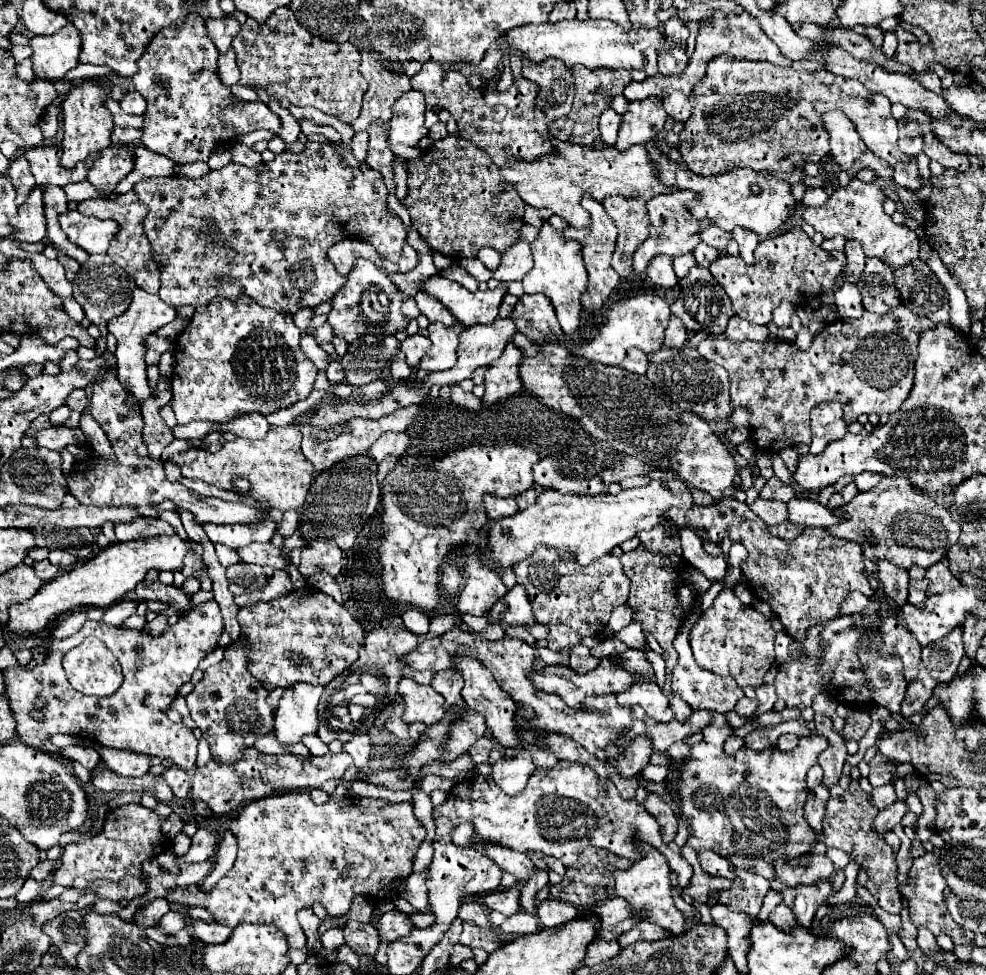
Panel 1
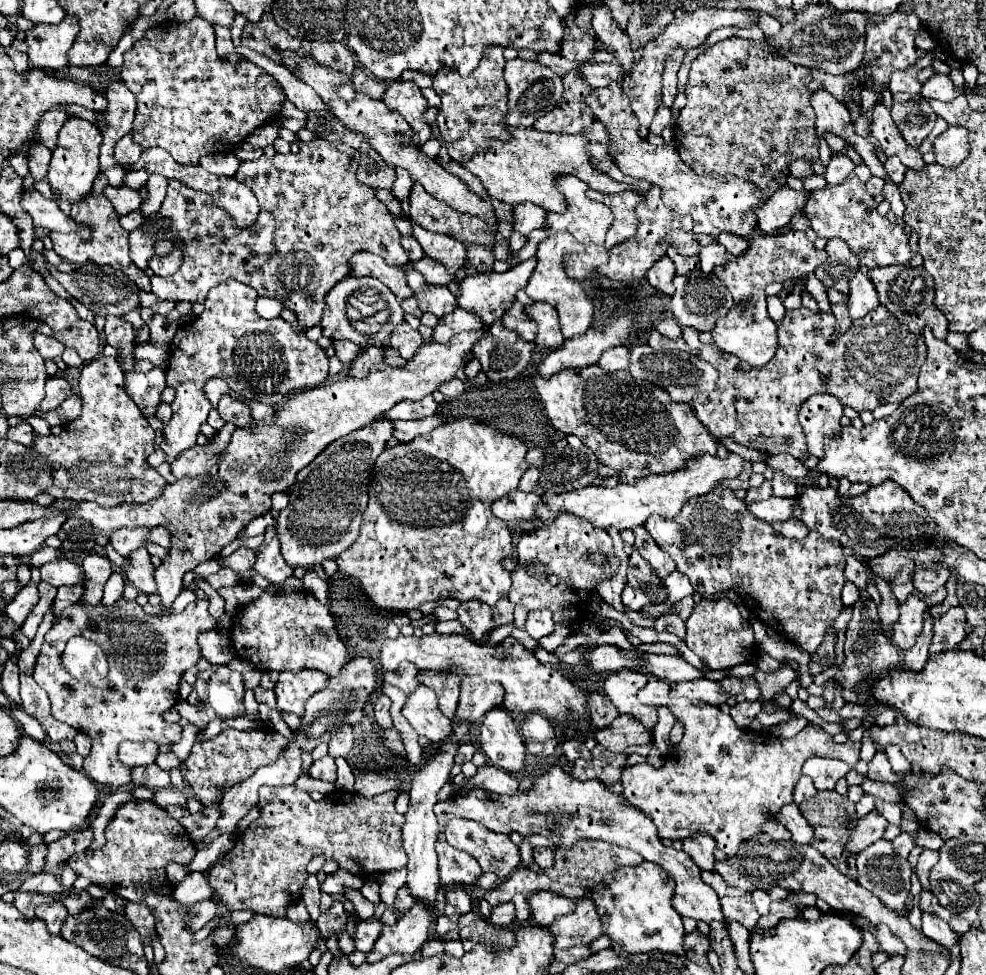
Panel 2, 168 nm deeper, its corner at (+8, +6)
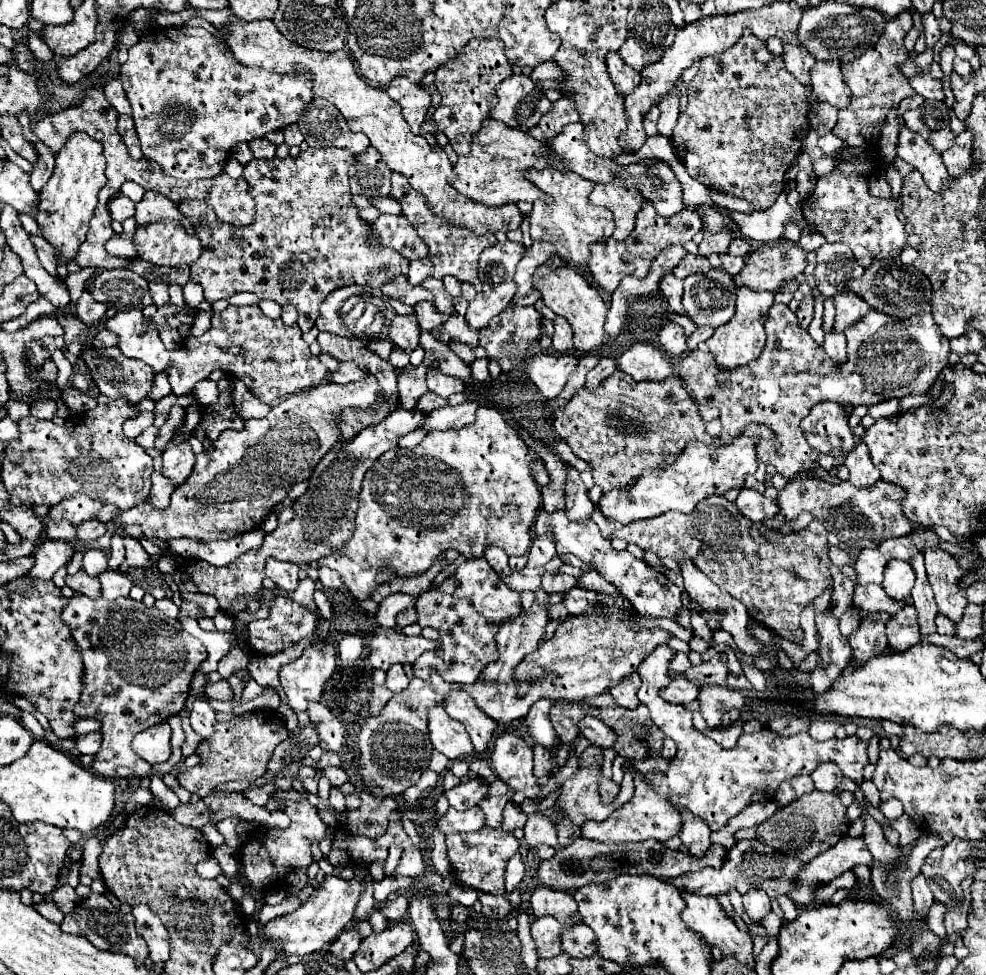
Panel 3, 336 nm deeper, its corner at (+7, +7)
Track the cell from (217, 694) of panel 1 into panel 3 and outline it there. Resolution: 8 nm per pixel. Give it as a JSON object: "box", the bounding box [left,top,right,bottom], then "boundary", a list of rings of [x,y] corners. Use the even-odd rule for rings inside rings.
{"box":[205,679,235,701],"boundary":[[[221,679],[217,683],[207,683],[205,693],[209,699],[219,699],[219,701],[233,701],[233,697],[235,697],[231,685],[225,679]]]}

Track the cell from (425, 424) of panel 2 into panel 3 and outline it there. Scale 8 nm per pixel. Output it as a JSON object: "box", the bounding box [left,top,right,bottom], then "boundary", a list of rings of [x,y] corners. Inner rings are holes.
{"box":[419,401,479,431],"boundary":[[[465,401],[457,407],[441,407],[437,411],[431,411],[429,415],[425,415],[425,421],[419,425],[419,429],[423,431],[447,431],[447,429],[459,429],[465,427],[473,421],[475,417],[475,409],[479,405],[475,401]]]}

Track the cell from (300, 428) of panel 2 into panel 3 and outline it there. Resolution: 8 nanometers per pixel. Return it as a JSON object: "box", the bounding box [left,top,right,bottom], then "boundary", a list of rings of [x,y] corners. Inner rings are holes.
{"box":[111,375,379,541],"boundary":[[[373,375],[345,385],[323,383],[309,391],[289,395],[271,407],[265,419],[249,419],[239,431],[223,431],[217,443],[197,455],[191,475],[173,491],[169,507],[157,509],[151,503],[141,503],[113,515],[111,523],[119,529],[137,525],[145,539],[151,541],[173,537],[215,541],[257,529],[271,509],[285,499],[285,493],[295,483],[309,479],[321,457],[341,441],[341,413],[345,409],[369,411],[379,397],[379,383]]]}

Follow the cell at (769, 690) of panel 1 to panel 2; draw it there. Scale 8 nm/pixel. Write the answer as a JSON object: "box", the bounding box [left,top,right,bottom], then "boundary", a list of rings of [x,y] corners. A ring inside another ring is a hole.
{"box":[730,702,762,728],"boundary":[[[740,702],[736,704],[732,710],[730,710],[730,716],[734,718],[734,722],[740,726],[740,728],[748,728],[752,724],[752,720],[756,718],[756,714],[762,710],[762,702]]]}

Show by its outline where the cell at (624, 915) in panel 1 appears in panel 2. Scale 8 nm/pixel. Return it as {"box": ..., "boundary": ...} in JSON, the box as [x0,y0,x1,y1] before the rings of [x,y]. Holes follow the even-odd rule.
{"box":[548,898,604,948],"boundary":[[[590,898],[578,900],[576,902],[576,910],[568,916],[558,916],[552,926],[548,926],[548,930],[552,930],[552,934],[556,936],[556,948],[572,948],[578,944],[588,946],[592,940],[596,940],[598,936],[604,934],[604,924],[600,924],[600,916],[596,912],[596,906]]]}

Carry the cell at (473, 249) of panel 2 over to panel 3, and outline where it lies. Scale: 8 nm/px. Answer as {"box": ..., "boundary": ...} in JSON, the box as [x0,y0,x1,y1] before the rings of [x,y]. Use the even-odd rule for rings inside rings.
{"box":[391,173,495,291],"boundary":[[[393,173],[393,177],[391,177],[391,197],[395,197],[401,203],[403,215],[409,219],[409,223],[413,223],[413,227],[419,233],[419,237],[429,247],[429,259],[433,263],[433,277],[443,279],[445,275],[453,275],[459,281],[471,283],[479,291],[481,289],[481,281],[477,277],[477,261],[479,261],[479,255],[481,255],[483,249],[495,245],[495,235],[475,235],[469,229],[451,227],[443,217],[439,217],[437,213],[433,215],[425,195],[417,193],[413,187],[409,187],[407,179],[397,175],[397,173]]]}

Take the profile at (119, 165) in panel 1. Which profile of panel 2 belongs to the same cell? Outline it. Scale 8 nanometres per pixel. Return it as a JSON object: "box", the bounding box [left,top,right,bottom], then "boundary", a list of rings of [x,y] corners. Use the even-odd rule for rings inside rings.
{"box":[114,134,142,166],"boundary":[[[126,134],[124,138],[120,138],[118,144],[114,146],[114,156],[120,166],[134,164],[140,158],[140,154],[142,154],[142,148],[132,140],[132,134]]]}

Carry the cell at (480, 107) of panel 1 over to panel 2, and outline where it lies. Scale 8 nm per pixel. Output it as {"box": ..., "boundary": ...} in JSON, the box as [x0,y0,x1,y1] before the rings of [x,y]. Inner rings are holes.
{"box":[432,45,508,164],"boundary":[[[489,45],[484,50],[480,66],[468,78],[462,78],[450,68],[440,68],[440,72],[432,76],[434,78],[432,88],[442,98],[442,106],[436,122],[442,138],[446,140],[448,154],[452,156],[452,160],[460,164],[468,162],[474,152],[488,148],[490,138],[500,138],[500,140],[508,138],[504,130],[504,116],[508,112],[508,106],[506,106],[508,88],[502,76],[504,64],[506,64],[503,52],[504,48],[501,46]]]}

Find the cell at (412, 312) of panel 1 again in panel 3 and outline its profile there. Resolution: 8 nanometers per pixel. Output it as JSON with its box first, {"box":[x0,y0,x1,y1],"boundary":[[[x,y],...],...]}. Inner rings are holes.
{"box":[415,301,447,329],"boundary":[[[419,301],[415,305],[415,313],[417,313],[417,321],[421,329],[435,329],[439,327],[443,321],[447,321],[445,315],[441,315],[431,301]]]}

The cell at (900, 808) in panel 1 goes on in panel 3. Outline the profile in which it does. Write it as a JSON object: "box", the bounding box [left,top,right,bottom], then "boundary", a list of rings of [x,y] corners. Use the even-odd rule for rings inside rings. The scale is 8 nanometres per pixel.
{"box":[789,835,871,907],"boundary":[[[845,835],[835,847],[817,855],[811,863],[807,863],[799,871],[795,879],[795,889],[789,891],[789,897],[799,907],[815,905],[813,889],[817,885],[835,879],[837,875],[841,875],[847,869],[853,869],[855,865],[869,865],[869,863],[871,863],[871,853],[865,845],[865,839]]]}

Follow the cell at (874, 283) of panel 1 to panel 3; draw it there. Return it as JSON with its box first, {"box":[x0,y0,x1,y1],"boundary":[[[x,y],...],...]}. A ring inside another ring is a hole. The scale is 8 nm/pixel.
{"box":[833,291,871,331],"boundary":[[[851,291],[839,293],[837,297],[833,297],[833,301],[837,307],[837,315],[835,315],[837,331],[843,331],[845,327],[857,323],[871,311],[871,307],[865,303],[865,299],[861,299],[857,293],[851,293]]]}

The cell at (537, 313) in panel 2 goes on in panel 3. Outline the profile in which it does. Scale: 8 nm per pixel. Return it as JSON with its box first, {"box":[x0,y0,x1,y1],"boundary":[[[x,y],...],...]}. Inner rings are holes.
{"box":[551,317,573,353],"boundary":[[[555,317],[555,333],[553,333],[553,343],[551,347],[559,353],[565,353],[565,351],[571,351],[573,349],[573,331],[567,323],[565,317]]]}

